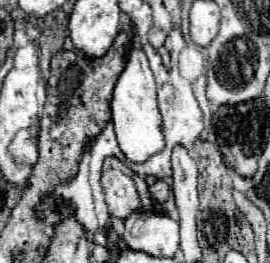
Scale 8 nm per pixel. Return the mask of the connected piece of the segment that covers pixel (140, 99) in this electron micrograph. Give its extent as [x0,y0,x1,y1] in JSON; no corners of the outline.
[110,42,164,162]

